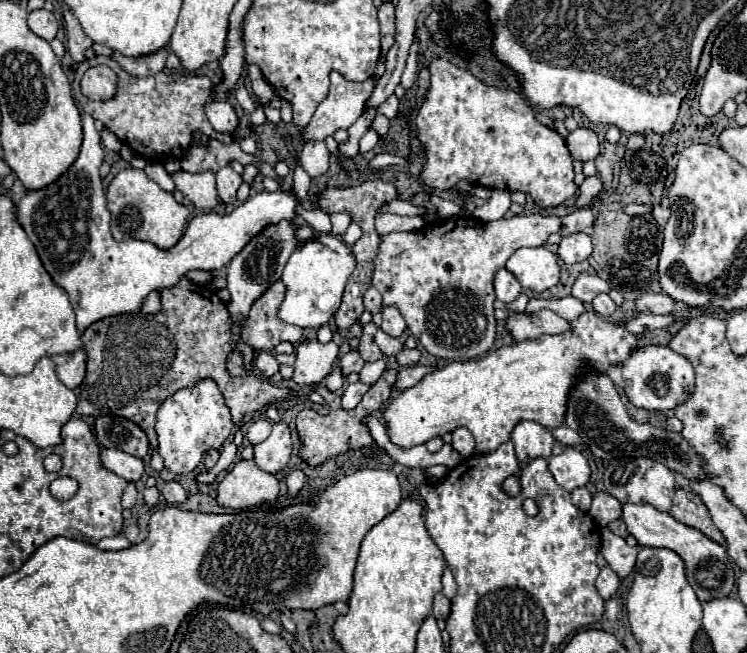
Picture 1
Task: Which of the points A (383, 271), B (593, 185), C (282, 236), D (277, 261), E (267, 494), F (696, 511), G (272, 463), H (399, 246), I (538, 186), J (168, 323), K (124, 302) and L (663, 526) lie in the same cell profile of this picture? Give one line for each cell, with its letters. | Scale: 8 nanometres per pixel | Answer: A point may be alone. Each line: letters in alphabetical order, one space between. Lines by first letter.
A H
B
C D
E
F
G
I
J
K
L

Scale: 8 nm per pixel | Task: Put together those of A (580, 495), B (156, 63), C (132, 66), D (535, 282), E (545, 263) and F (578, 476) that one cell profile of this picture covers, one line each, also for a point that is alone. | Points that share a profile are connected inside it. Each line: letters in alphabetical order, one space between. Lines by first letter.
A
B C
D E
F

